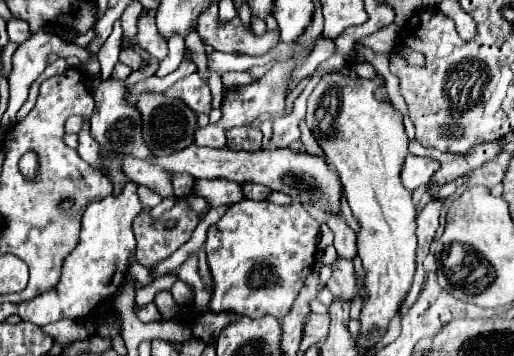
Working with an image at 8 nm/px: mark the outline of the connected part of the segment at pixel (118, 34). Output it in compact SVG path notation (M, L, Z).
M117 20L113 25L113 30L109 39L105 41L105 45L101 47L101 51L97 53L99 63L101 63L101 81L107 81L113 73L113 67L119 59L119 47L121 47L121 39L123 39L123 29L121 22Z

